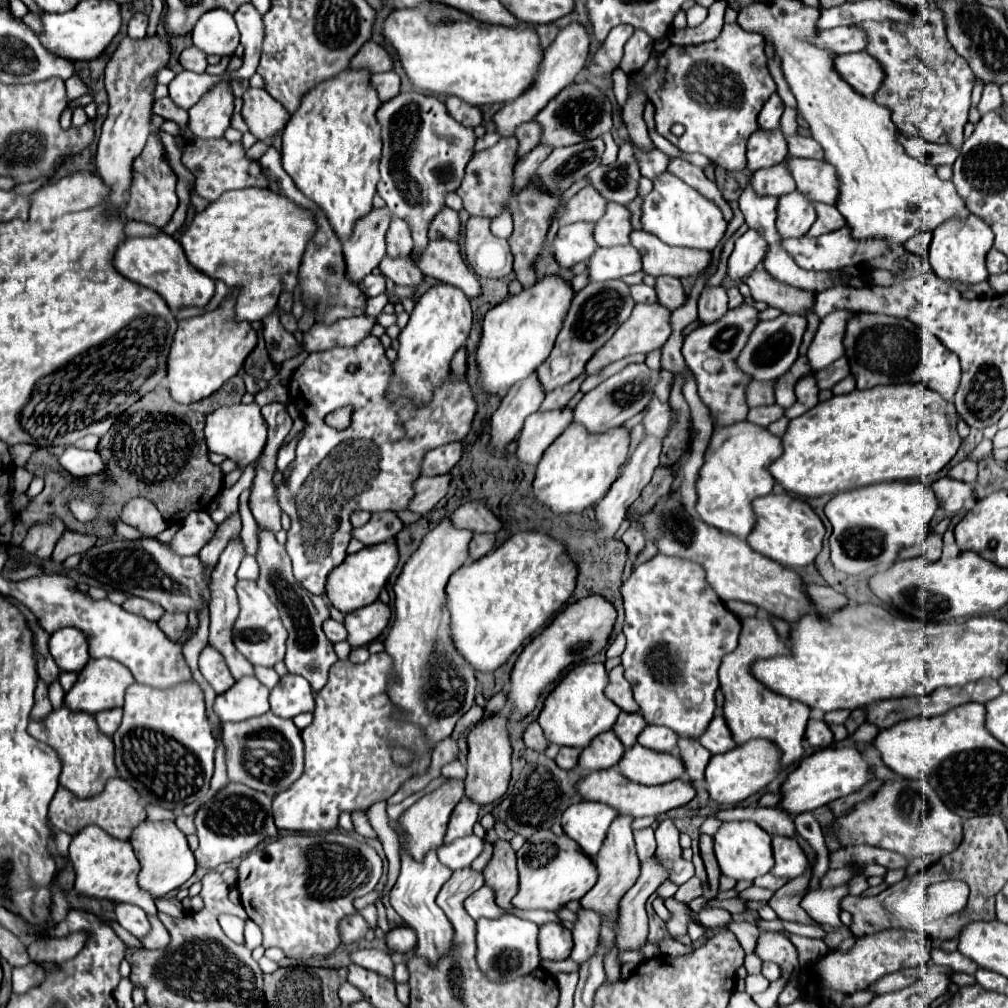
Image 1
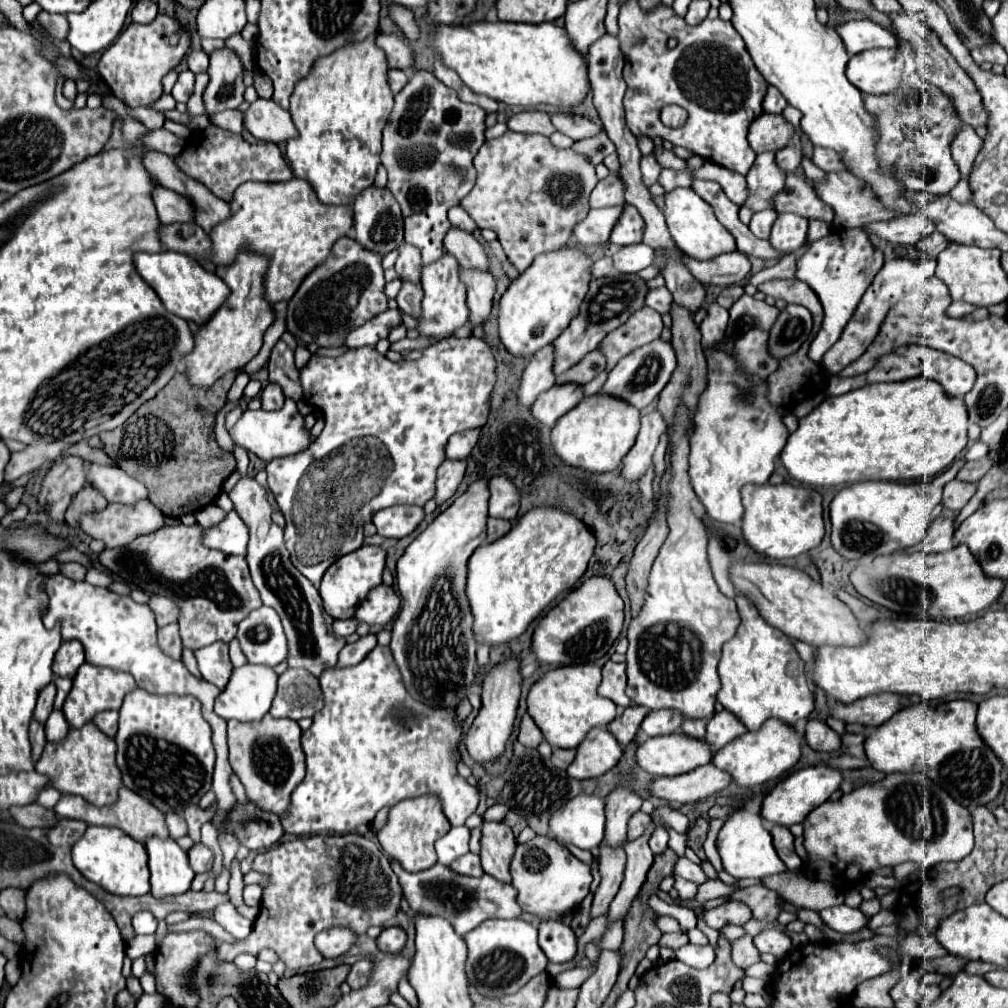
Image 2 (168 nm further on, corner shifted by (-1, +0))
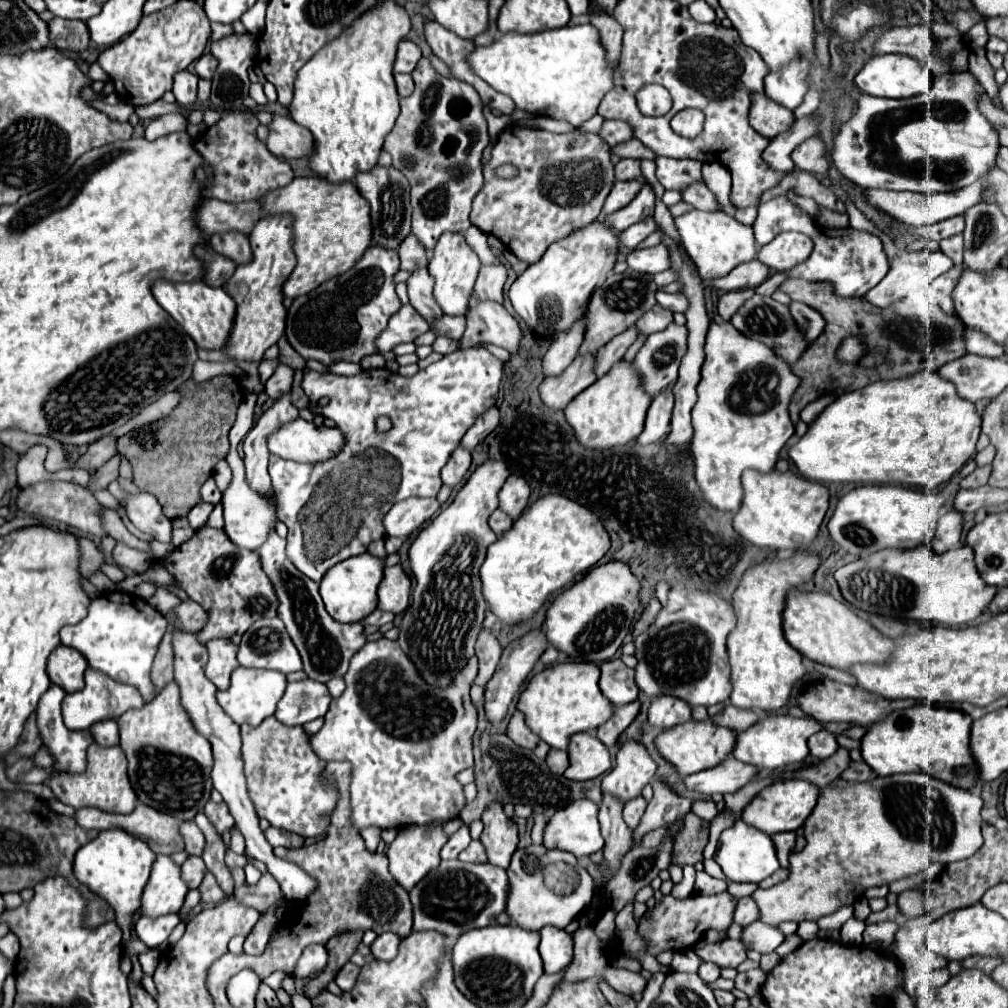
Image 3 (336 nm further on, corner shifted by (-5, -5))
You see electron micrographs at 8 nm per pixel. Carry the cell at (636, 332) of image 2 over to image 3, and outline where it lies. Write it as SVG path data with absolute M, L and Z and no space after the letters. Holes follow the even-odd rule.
M656 304L656 306L650 308L636 324L638 324L640 332L652 334L652 332L658 332L658 330L664 330L672 320L674 320L674 318L672 318L672 312L666 310L664 306L658 306L658 304Z

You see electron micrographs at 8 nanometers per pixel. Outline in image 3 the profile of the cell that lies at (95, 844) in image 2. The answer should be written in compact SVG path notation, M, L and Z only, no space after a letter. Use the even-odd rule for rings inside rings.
M104 830L98 834L98 838L84 844L76 852L74 876L80 884L88 886L90 892L104 898L110 904L110 908L116 914L116 922L122 928L123 948L131 937L130 914L134 914L140 906L140 896L150 878L150 868L154 864L154 858L156 854L150 850L150 846L144 840L134 838L124 830Z

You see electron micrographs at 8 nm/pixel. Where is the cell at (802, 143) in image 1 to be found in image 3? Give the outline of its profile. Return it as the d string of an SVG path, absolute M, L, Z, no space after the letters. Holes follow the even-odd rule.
M970 70L942 74L934 80L930 92L904 100L862 94L858 100L856 114L850 118L850 122L846 122L846 126L842 126L840 134L836 136L832 162L842 176L862 188L882 186L888 190L912 190L934 194L968 186L970 182L976 182L996 166L996 156L1000 150L998 132L994 130L994 126L990 126L990 122L986 122L986 116L978 110L978 98L982 94L984 88Z

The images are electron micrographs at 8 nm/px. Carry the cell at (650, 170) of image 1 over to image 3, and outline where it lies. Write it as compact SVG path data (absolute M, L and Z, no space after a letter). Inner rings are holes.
M694 184L686 190L682 190L682 198L684 198L684 202L690 202L698 210L722 210L722 206L718 206L718 200L714 198L714 194L710 194L710 190L704 184Z

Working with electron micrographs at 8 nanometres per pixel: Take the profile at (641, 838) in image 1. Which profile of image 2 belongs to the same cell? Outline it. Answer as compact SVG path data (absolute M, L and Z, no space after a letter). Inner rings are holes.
M642 811L634 813L634 815L632 815L632 819L630 819L630 825L628 825L628 839L630 839L630 841L634 841L634 839L642 837L642 835L646 833L646 829L648 829L650 821L652 821L652 817L650 817L650 815L646 815L646 813L642 813Z

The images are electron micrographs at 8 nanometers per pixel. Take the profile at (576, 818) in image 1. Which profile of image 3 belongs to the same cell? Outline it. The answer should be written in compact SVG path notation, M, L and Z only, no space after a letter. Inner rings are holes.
M576 800L558 810L544 828L542 844L550 850L566 850L576 858L602 850L604 838L598 824L598 804L592 800Z

